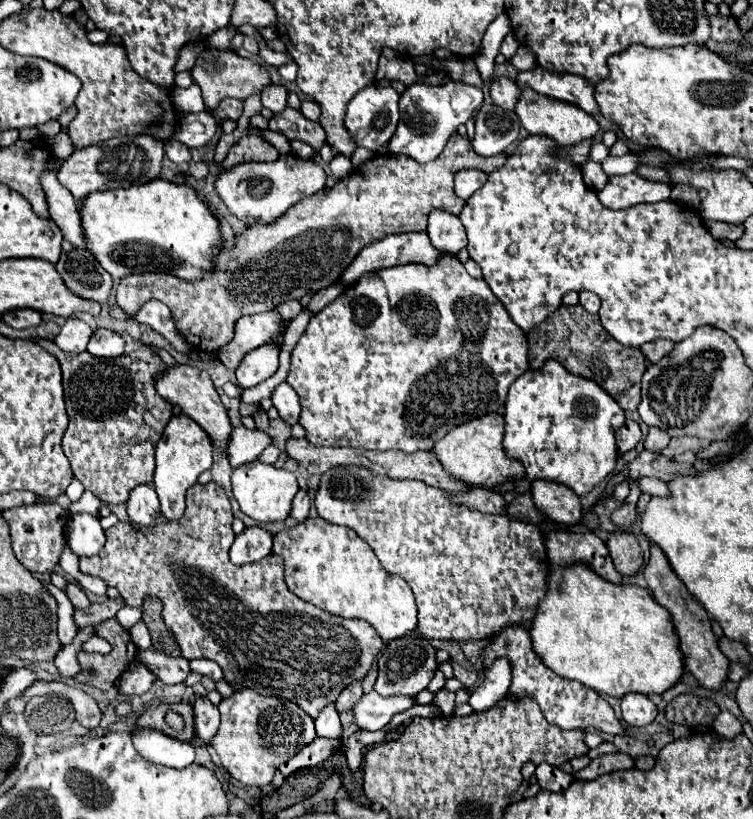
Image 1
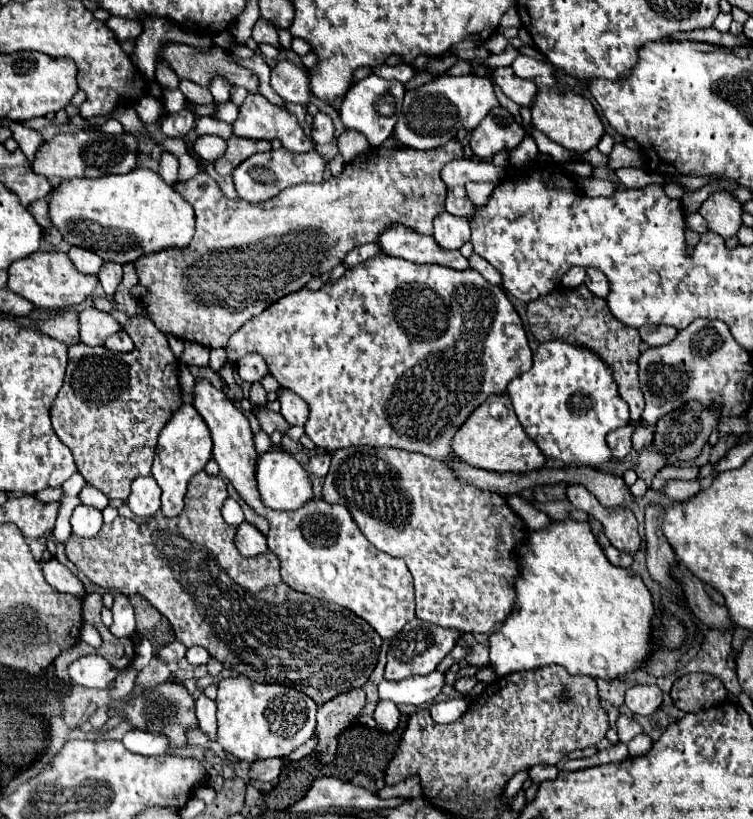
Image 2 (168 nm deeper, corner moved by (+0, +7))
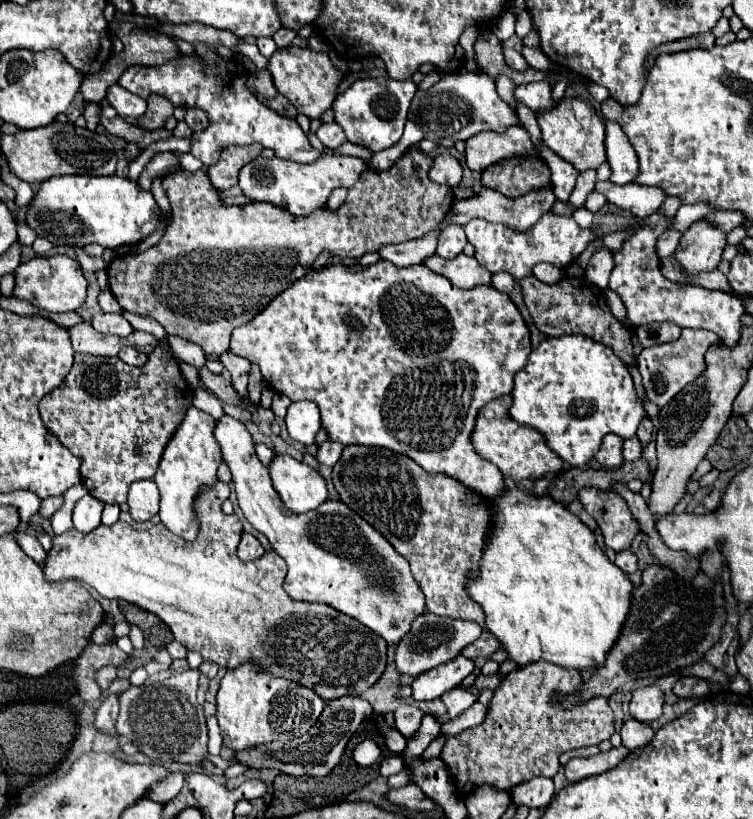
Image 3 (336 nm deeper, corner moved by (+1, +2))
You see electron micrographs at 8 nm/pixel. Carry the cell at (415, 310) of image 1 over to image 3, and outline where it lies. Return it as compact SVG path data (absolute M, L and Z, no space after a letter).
M378 261L374 265L328 265L322 271L310 271L306 279L300 279L300 283L294 283L280 295L280 299L274 299L256 319L250 323L238 327L232 333L230 341L230 351L256 363L264 375L264 379L282 395L290 397L292 401L296 399L308 399L314 401L320 409L320 419L322 419L322 429L328 433L328 441L336 441L344 447L348 445L368 445L368 447L384 447L402 455L408 455L420 467L432 473L446 473L452 475L454 479L460 479L466 487L472 487L474 491L480 491L486 497L500 497L502 491L506 489L504 477L492 463L478 459L472 443L470 443L470 433L478 415L478 409L486 405L488 401L508 395L514 385L514 375L522 371L528 363L530 355L530 331L510 301L506 293L496 291L494 287L480 285L474 289L458 289L454 287L448 279L444 279L438 273L432 273L424 265L412 265L412 267L396 267L388 261Z

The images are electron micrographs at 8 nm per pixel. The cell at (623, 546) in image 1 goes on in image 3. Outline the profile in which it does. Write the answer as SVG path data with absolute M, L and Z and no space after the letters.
M584 487L578 493L578 501L596 519L598 527L602 529L606 547L614 549L616 553L630 549L640 529L628 505L616 493Z

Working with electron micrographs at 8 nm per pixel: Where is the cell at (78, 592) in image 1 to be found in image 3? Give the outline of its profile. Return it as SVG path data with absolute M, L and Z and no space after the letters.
M16 535L16 541L18 541L20 547L24 549L24 553L26 553L30 559L34 559L40 567L46 565L46 551L42 549L42 545L38 543L36 537L32 537L32 535Z

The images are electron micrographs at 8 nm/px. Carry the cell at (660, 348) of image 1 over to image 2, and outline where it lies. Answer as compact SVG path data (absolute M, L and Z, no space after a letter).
M641 326L639 328L641 340L649 346L663 346L669 344L677 336L677 328L673 326Z

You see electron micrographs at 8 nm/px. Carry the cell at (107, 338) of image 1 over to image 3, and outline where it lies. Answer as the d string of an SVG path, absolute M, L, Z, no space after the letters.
M124 347L120 353L118 353L118 357L124 361L124 363L128 363L128 365L136 365L136 367L140 367L140 365L144 365L146 363L146 355L142 353L142 351L136 351L134 347Z

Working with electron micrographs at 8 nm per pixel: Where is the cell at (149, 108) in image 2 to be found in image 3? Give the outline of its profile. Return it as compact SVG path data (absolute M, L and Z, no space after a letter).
M112 85L106 99L110 101L110 105L116 109L116 113L124 119L138 119L146 113L146 101L142 97L136 97L128 91L124 91L120 85Z

